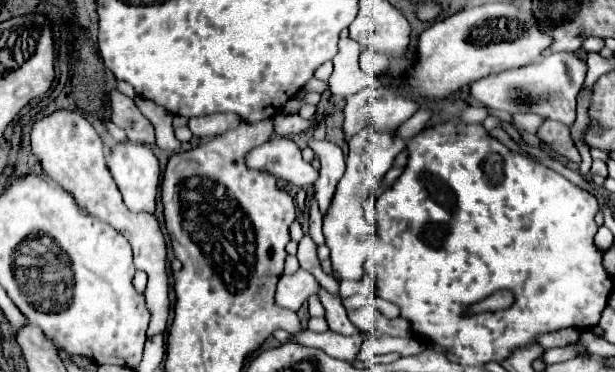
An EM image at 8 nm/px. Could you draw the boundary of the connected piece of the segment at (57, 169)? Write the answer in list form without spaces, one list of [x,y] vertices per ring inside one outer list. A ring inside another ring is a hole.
[[[55,110],[53,114],[37,120],[31,128],[31,150],[33,156],[39,160],[45,174],[63,186],[69,194],[75,196],[81,208],[115,230],[119,230],[131,244],[135,256],[135,268],[147,272],[149,282],[145,290],[145,306],[149,308],[151,320],[147,328],[147,336],[161,334],[167,328],[169,318],[169,282],[167,282],[167,266],[165,266],[165,238],[159,230],[159,222],[149,216],[147,212],[129,212],[125,208],[119,188],[115,186],[107,166],[105,166],[105,150],[101,144],[99,134],[95,128],[85,120],[83,114],[69,112],[69,110]]]

